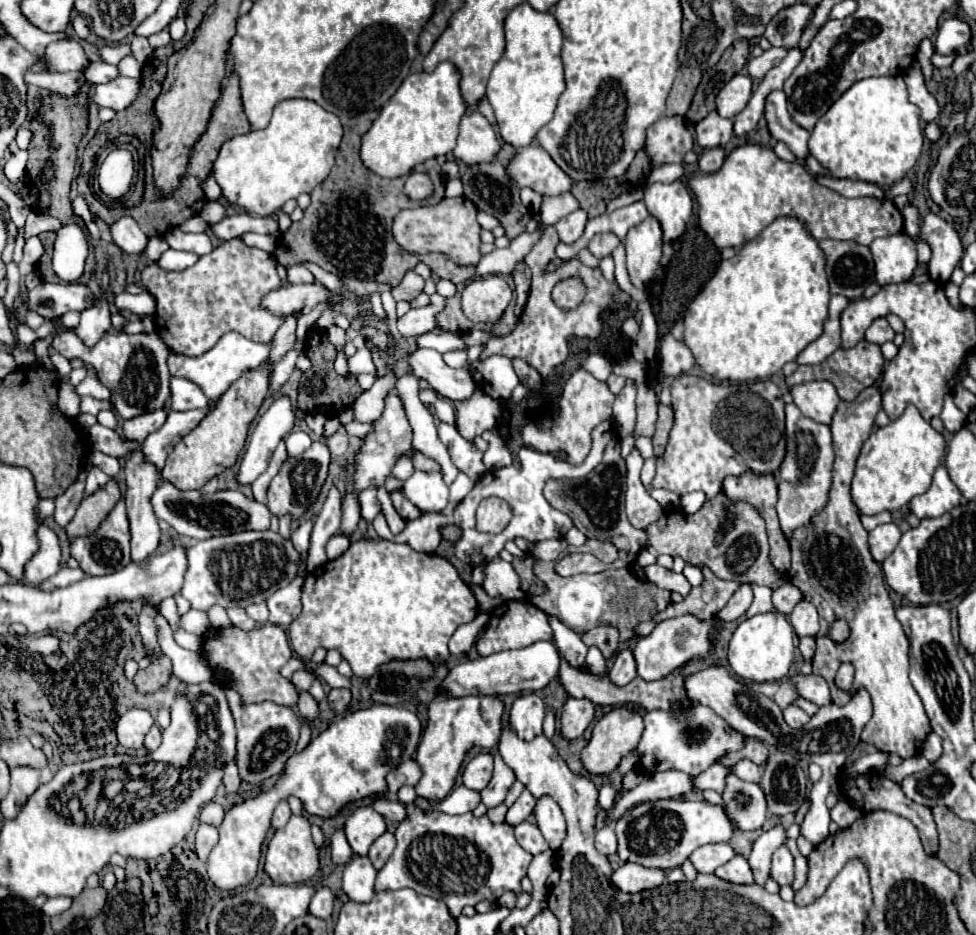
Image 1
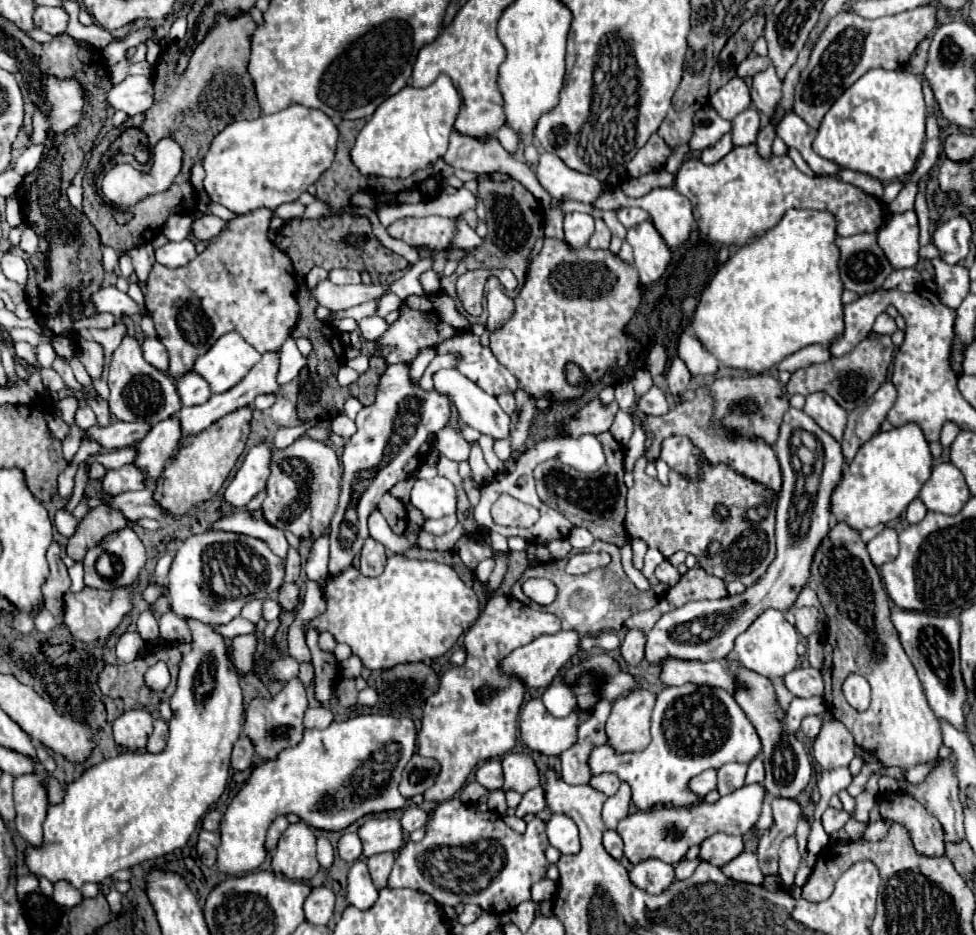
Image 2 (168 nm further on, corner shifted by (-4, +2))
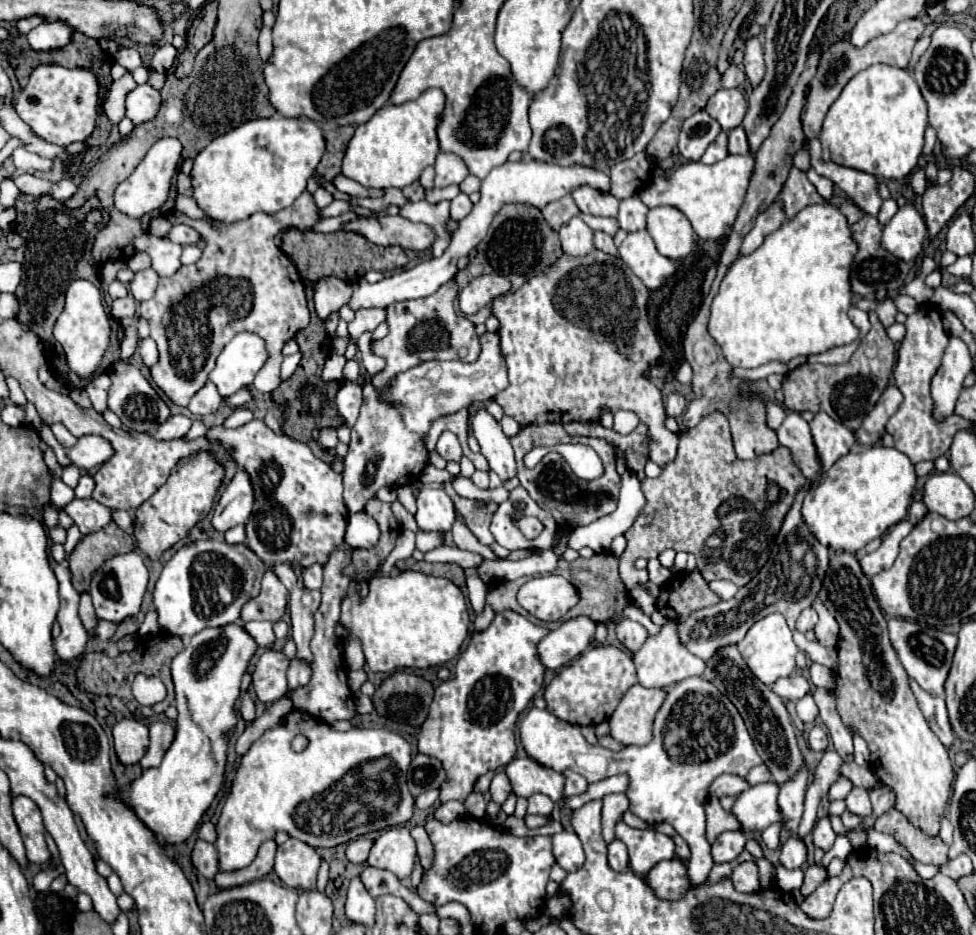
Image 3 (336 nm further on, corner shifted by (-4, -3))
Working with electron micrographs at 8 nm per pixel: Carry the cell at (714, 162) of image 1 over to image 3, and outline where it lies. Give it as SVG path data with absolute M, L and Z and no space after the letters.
M721 132L721 134L709 144L709 148L705 150L701 162L703 162L703 164L715 164L715 162L723 160L727 154L729 154L729 152L727 152L727 134Z

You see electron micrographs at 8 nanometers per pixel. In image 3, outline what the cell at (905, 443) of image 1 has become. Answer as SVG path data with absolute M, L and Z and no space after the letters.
M871 446L863 452L849 452L827 474L821 474L813 484L811 498L807 492L801 504L801 518L823 546L855 554L907 516L915 482L915 466L897 448Z

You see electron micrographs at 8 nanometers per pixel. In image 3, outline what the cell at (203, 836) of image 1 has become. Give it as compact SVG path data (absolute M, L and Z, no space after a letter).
M197 840L193 854L191 854L193 866L197 868L197 872L205 878L213 878L219 872L219 862L217 862L217 850L213 844Z

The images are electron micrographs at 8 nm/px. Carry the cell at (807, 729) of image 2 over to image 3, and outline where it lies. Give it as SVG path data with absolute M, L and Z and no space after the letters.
M815 726L815 728L809 732L809 746L811 746L815 752L827 750L827 746L829 746L829 736L827 736L825 728Z

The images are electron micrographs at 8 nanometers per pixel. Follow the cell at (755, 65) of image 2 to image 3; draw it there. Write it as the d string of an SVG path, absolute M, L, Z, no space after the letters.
M731 64L731 66L725 70L725 74L721 76L723 88L737 88L743 80L745 80L745 72L741 72L735 64Z

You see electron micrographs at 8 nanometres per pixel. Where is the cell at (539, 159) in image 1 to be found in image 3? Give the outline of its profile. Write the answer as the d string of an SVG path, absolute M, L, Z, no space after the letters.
M589 186L577 188L573 194L573 200L577 202L579 210L583 214L593 214L593 216L617 216L619 210L619 200L613 198L611 194L601 194L601 190L593 190Z

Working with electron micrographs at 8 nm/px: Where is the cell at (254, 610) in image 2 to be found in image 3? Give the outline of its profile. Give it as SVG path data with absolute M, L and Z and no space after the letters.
M267 568L261 580L261 592L257 598L251 598L249 602L245 602L245 606L241 608L241 620L243 622L251 622L251 620L279 622L285 616L287 596L289 596L287 588L281 584L275 572Z

